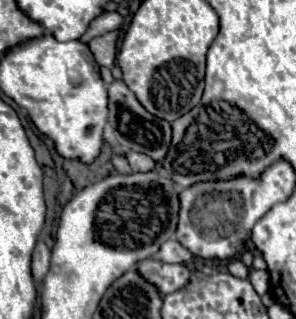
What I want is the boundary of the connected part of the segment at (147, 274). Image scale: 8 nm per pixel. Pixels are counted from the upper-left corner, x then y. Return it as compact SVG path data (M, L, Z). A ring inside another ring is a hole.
M146 258L146 260L138 262L136 270L140 272L140 276L144 280L150 280L150 284L154 284L162 296L180 290L190 278L188 266L166 264L166 262L160 262L156 258Z

